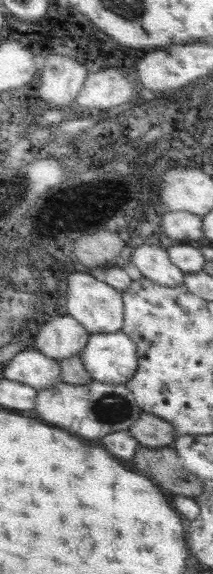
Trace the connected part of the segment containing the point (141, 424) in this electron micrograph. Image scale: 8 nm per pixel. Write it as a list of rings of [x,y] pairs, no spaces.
[[[142,413],[138,421],[132,425],[132,429],[128,429],[128,433],[136,437],[142,447],[150,449],[172,447],[176,441],[176,429],[172,427],[172,423],[152,413]]]

